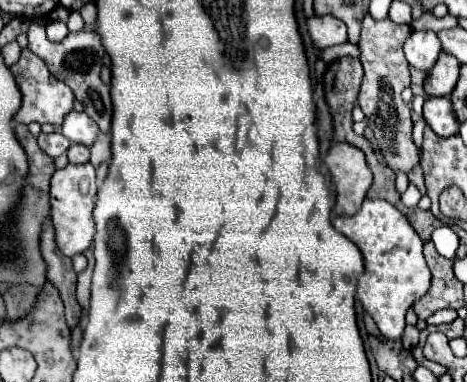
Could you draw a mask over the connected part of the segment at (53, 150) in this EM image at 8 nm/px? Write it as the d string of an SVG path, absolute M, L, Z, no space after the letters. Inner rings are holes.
M41 133L37 139L39 139L39 147L43 147L43 151L51 157L59 157L59 155L67 153L67 149L71 145L71 141L63 133L49 133L49 135Z

